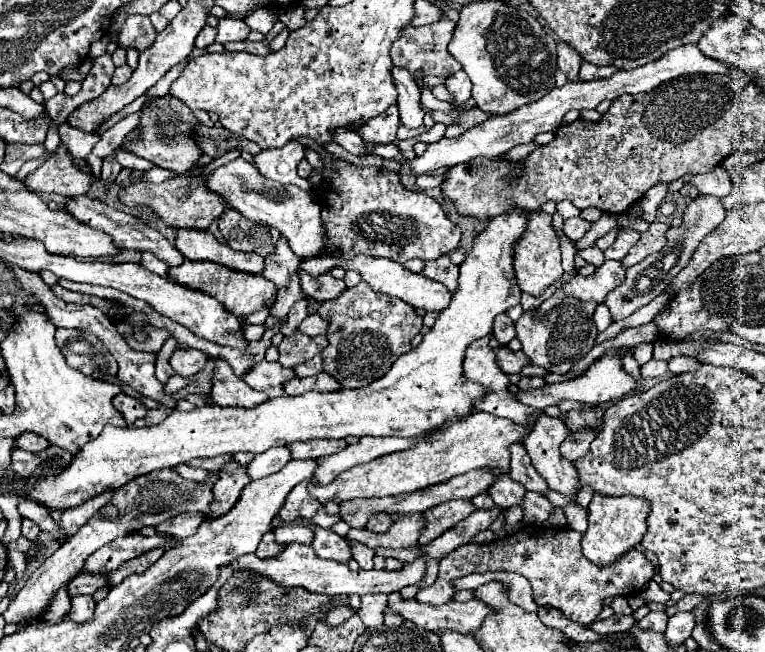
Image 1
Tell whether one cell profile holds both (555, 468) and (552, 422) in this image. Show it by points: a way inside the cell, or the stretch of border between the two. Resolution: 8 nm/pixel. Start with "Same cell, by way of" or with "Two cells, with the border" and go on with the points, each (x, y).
Same cell, by way of (555, 442)

